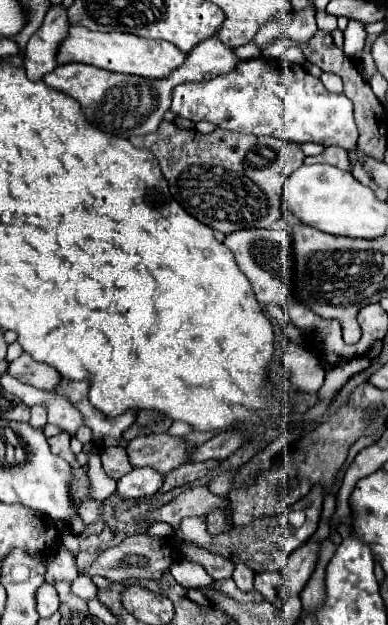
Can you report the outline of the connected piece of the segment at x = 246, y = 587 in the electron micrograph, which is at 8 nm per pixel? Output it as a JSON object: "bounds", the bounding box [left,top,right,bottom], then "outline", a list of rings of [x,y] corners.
{"bounds":[233,562,253,592],"outline":[[[241,562],[235,564],[233,580],[235,580],[237,588],[241,588],[243,592],[251,592],[253,590],[253,572],[245,564],[241,564]]]}

